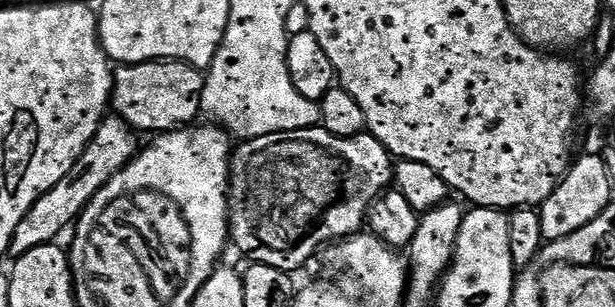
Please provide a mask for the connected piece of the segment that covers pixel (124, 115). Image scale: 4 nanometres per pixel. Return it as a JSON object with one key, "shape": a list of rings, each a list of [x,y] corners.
{"shape":[[[145,61],[139,65],[122,65],[114,69],[110,104],[113,112],[139,134],[166,133],[199,120],[205,82],[203,70],[183,61]]]}

